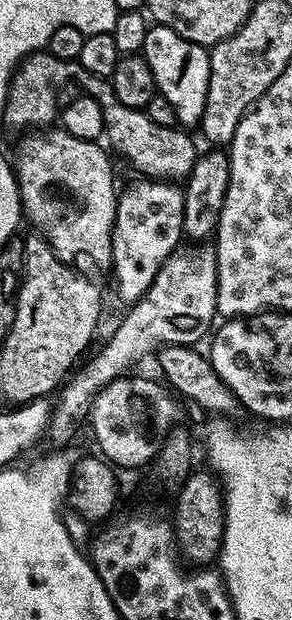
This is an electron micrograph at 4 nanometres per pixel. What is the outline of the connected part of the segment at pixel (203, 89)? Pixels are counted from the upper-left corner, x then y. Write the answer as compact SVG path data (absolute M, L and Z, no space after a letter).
M155 24L148 27L141 54L149 62L149 70L153 70L158 95L169 98L176 121L183 126L198 125L205 114L205 98L209 90L211 58L208 49L197 42L189 42L189 38L181 38L181 34L165 26Z

